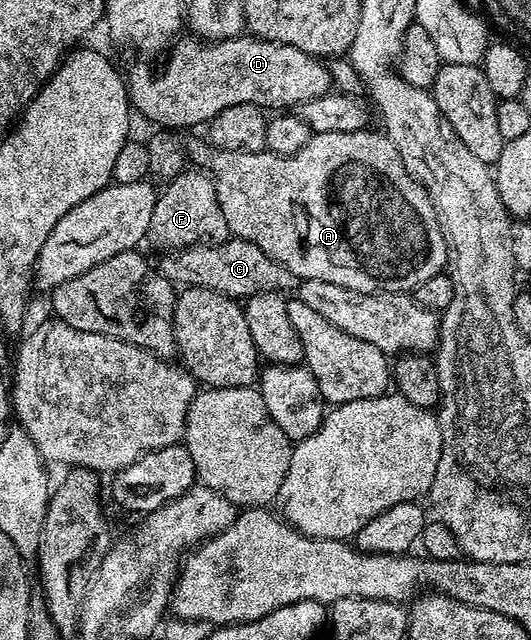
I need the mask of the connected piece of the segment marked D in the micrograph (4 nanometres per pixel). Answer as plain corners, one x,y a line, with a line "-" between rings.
188,34
171,45
167,56
164,72
152,73
144,64
136,64
126,72
131,107
156,124
152,126
164,130
203,125
222,114
222,110
239,104
253,104
265,110
292,110
333,87
323,59
298,50
298,46
259,40
251,34
211,42

